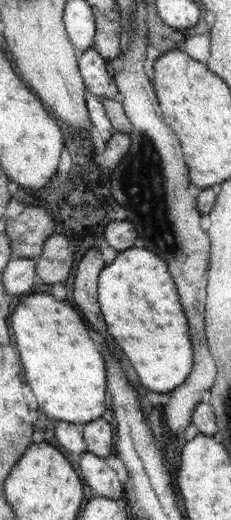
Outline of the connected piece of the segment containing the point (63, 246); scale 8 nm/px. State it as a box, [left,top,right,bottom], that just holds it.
[34,233,74,287]

